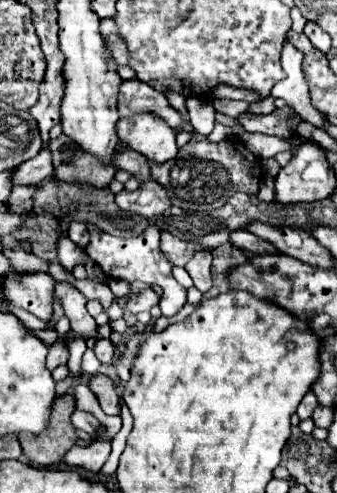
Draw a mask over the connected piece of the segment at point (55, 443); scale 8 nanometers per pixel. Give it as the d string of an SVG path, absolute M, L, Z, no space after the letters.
M71 394L57 396L51 406L51 416L47 428L33 436L27 432L17 434L19 444L23 448L23 454L41 466L51 466L59 464L65 454L75 446L77 434L75 428L71 426L71 414L75 410L75 398Z

